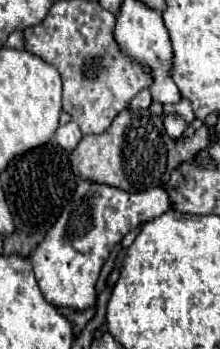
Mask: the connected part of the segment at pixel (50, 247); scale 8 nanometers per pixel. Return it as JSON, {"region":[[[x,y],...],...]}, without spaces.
{"region":[[[79,180],[71,202],[29,258],[45,300],[57,308],[85,310],[95,306],[95,284],[113,246],[141,222],[149,222],[169,208],[171,202],[163,188],[129,194],[107,184]]]}

